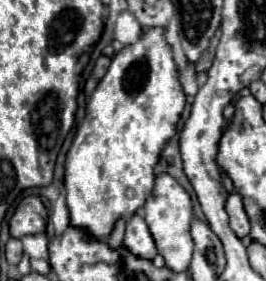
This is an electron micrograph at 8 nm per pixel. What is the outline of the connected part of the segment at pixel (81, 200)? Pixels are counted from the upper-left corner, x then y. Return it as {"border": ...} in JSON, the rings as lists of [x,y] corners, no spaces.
{"border":[[[150,27],[150,29],[142,29],[142,35],[136,43],[120,49],[114,57],[112,57],[112,63],[106,71],[106,75],[98,81],[96,89],[88,95],[86,99],[86,117],[84,121],[78,125],[78,131],[74,135],[74,141],[72,141],[72,147],[68,149],[68,155],[66,155],[66,173],[64,173],[64,183],[66,183],[66,203],[68,203],[68,209],[70,209],[70,223],[76,225],[76,227],[84,227],[90,235],[94,235],[96,239],[106,239],[110,235],[110,231],[114,229],[114,223],[116,219],[120,217],[132,217],[136,213],[136,209],[140,209],[146,201],[146,197],[150,195],[152,191],[152,185],[154,185],[154,177],[156,177],[156,163],[160,159],[160,153],[166,145],[166,141],[176,133],[176,123],[180,119],[180,113],[184,109],[184,91],[182,91],[182,85],[180,85],[180,79],[178,79],[178,69],[176,69],[176,63],[172,59],[172,47],[168,45],[166,41],[166,29],[164,27]]]}

